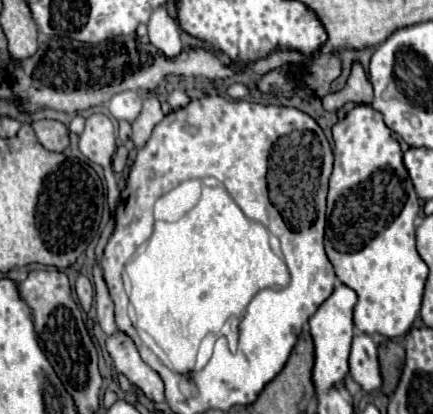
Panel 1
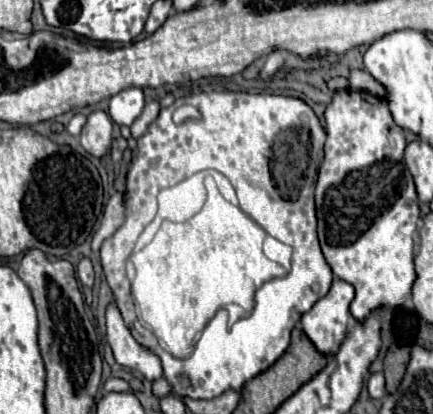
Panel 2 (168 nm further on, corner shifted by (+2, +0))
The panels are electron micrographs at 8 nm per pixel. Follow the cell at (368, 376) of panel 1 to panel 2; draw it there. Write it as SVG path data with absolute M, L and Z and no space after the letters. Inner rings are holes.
M372 372L370 376L368 376L368 394L372 396L372 398L382 398L382 394L386 392L384 390L384 374L382 372Z

